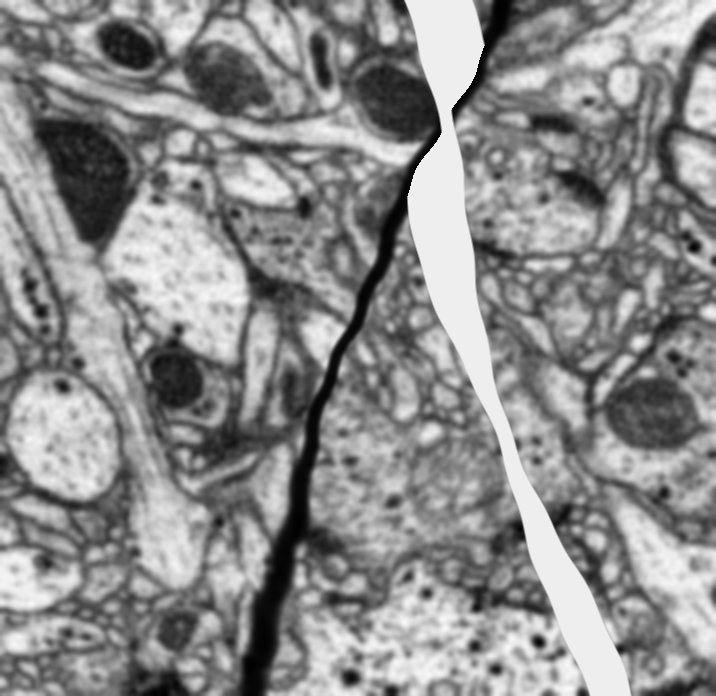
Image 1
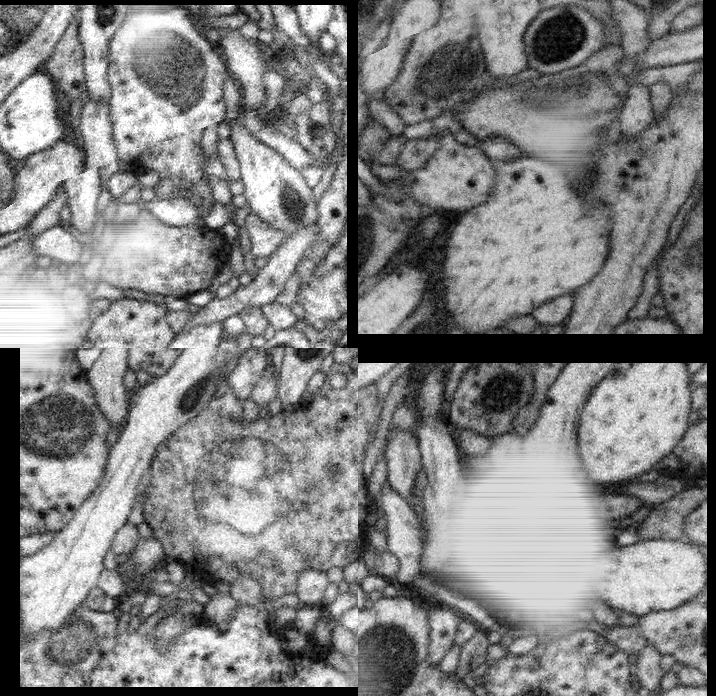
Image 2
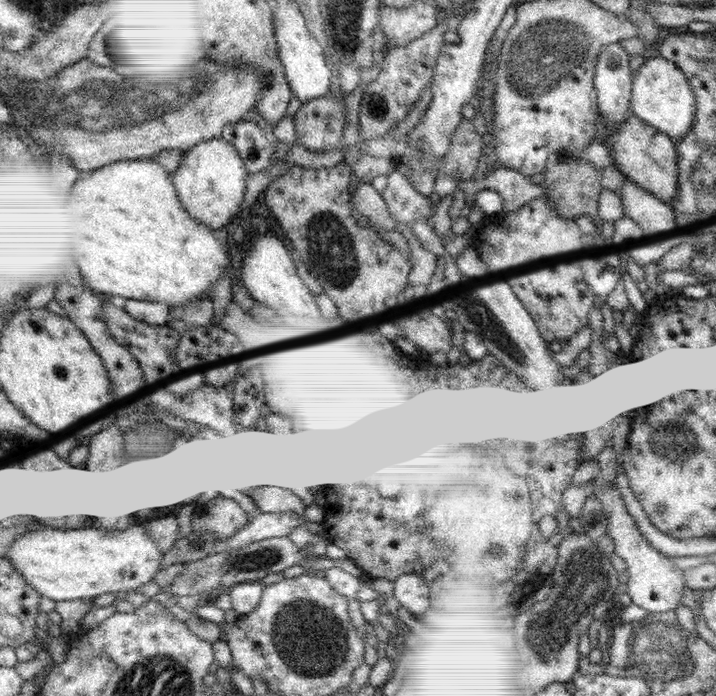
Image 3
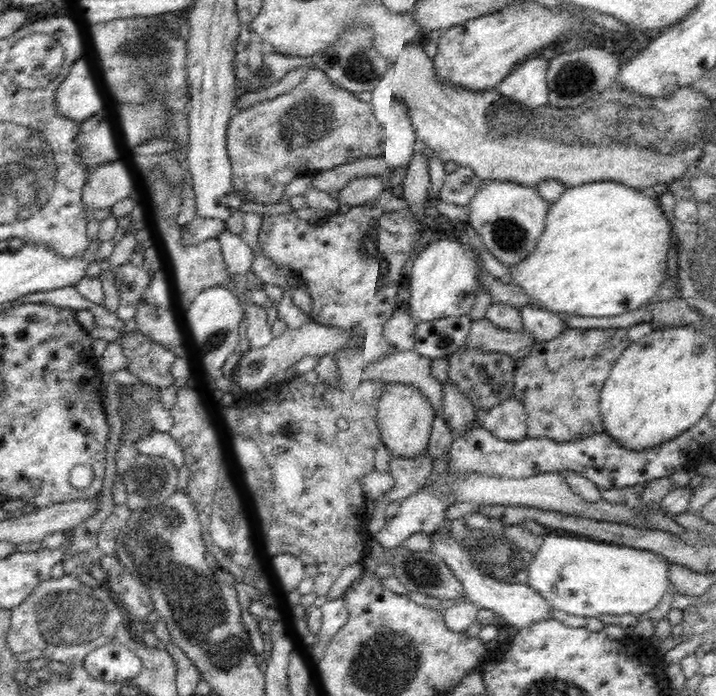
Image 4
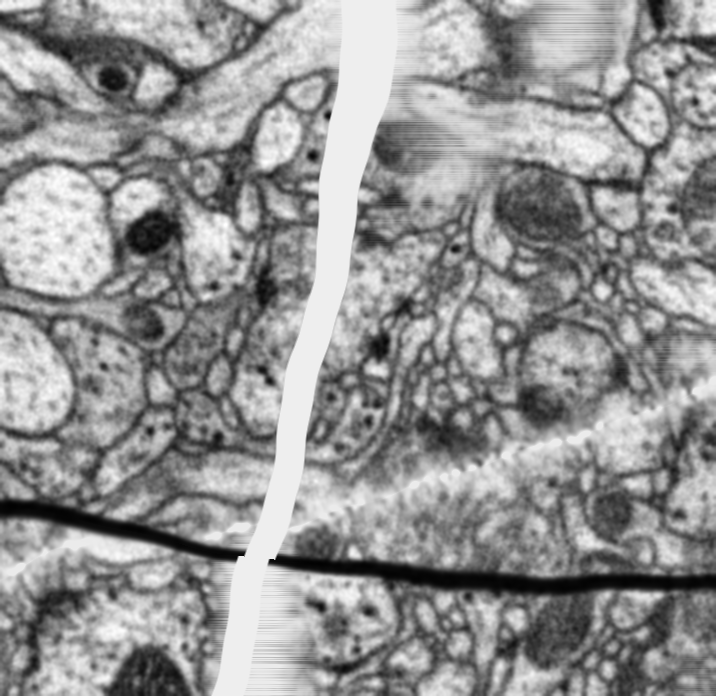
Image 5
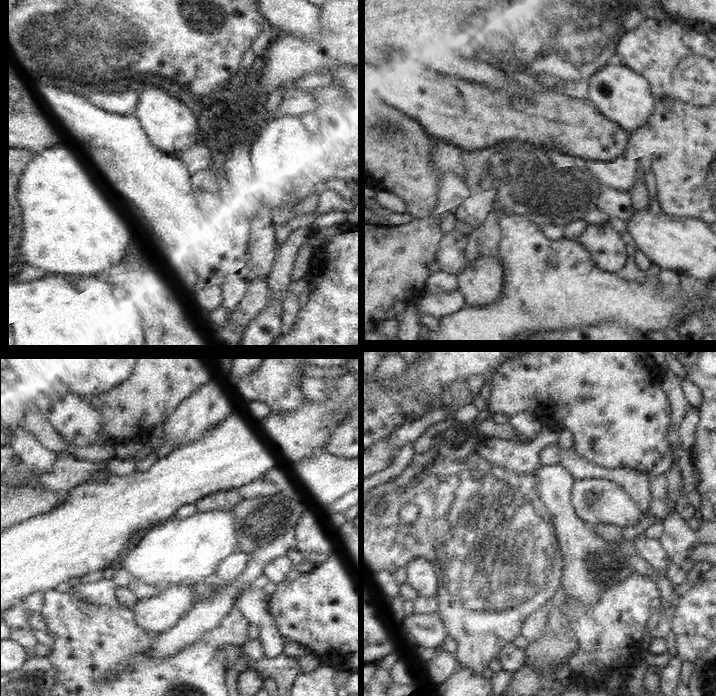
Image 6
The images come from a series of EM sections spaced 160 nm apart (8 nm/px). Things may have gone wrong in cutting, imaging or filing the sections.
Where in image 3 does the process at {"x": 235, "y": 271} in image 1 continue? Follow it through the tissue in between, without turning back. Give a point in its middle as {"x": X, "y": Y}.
{"x": 132, "y": 241}

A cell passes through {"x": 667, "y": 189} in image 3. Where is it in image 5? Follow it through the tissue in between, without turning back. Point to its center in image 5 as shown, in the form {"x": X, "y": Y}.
{"x": 589, "y": 144}

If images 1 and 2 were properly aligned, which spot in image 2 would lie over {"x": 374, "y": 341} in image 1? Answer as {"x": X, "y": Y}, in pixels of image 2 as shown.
{"x": 313, "y": 348}

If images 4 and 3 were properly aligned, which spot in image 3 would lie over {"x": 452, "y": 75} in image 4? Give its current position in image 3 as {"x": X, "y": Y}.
{"x": 245, "y": 26}

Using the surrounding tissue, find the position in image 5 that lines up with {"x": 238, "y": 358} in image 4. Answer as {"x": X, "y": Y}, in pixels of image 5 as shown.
{"x": 455, "y": 385}

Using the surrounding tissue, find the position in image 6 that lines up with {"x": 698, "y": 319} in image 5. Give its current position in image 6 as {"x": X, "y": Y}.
{"x": 714, "y": 291}

